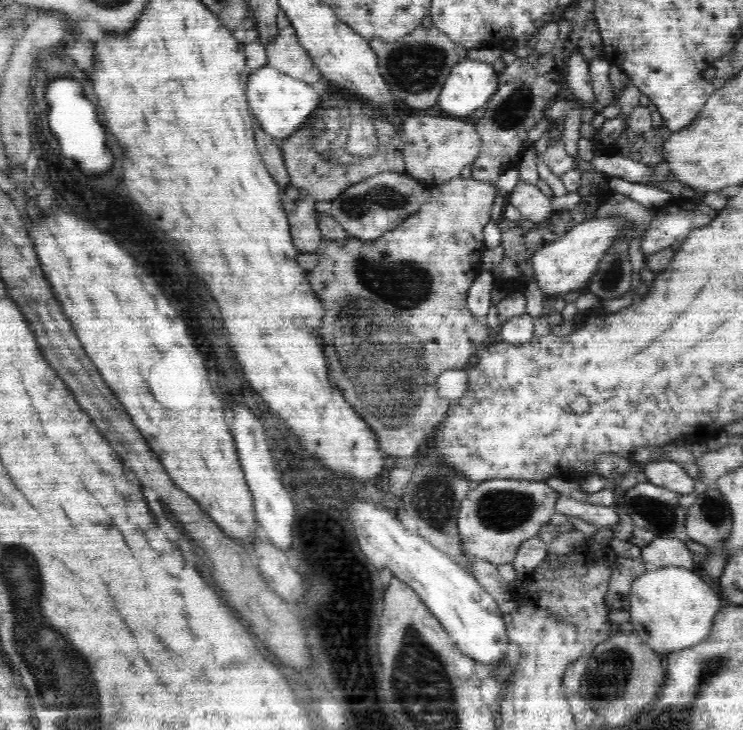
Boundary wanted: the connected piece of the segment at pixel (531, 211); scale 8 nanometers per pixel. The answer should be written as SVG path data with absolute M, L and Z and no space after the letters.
M518 182L510 194L510 204L518 208L523 218L531 221L542 222L552 212L551 198L546 196L535 185Z

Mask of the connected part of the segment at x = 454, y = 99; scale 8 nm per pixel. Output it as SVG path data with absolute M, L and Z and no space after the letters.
M464 59L452 67L449 77L441 88L436 106L450 116L466 116L477 108L484 108L498 88L498 73L490 64Z

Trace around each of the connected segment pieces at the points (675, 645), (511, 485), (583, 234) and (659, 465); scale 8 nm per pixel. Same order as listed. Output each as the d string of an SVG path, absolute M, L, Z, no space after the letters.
M680 566L648 569L631 588L630 618L633 631L656 652L682 650L708 638L716 612L722 608L720 596L695 574Z
M490 479L474 484L466 493L458 514L458 534L465 556L492 564L513 563L518 548L550 521L560 493L545 481Z
M613 215L581 222L558 237L558 240L534 253L532 260L534 279L548 296L562 295L576 290L584 291L580 286L586 286L589 283L598 270L598 262L610 250L610 246L616 244L616 240L620 238L631 243L636 238L636 234L638 234L636 226L624 216Z
M672 460L649 461L644 467L647 482L663 486L677 494L690 494L695 490L695 479Z

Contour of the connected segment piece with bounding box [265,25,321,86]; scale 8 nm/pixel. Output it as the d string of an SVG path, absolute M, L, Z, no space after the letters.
M292 25L283 28L266 48L267 64L306 84L321 85L321 72L298 40Z

